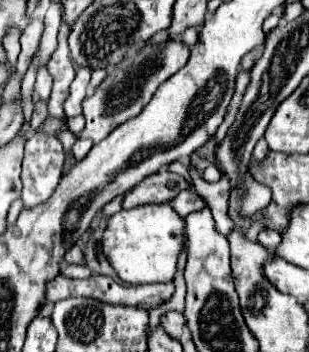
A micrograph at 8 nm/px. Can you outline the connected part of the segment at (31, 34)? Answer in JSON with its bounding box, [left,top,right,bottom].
[18,18,44,74]

